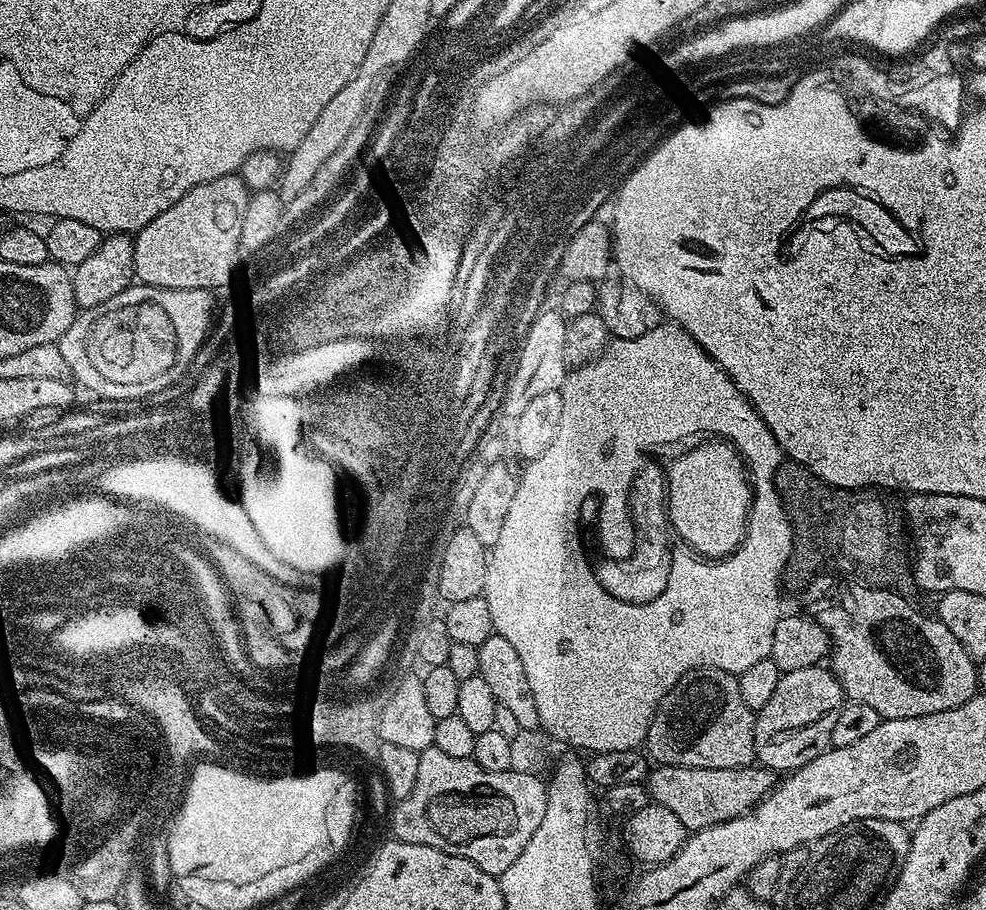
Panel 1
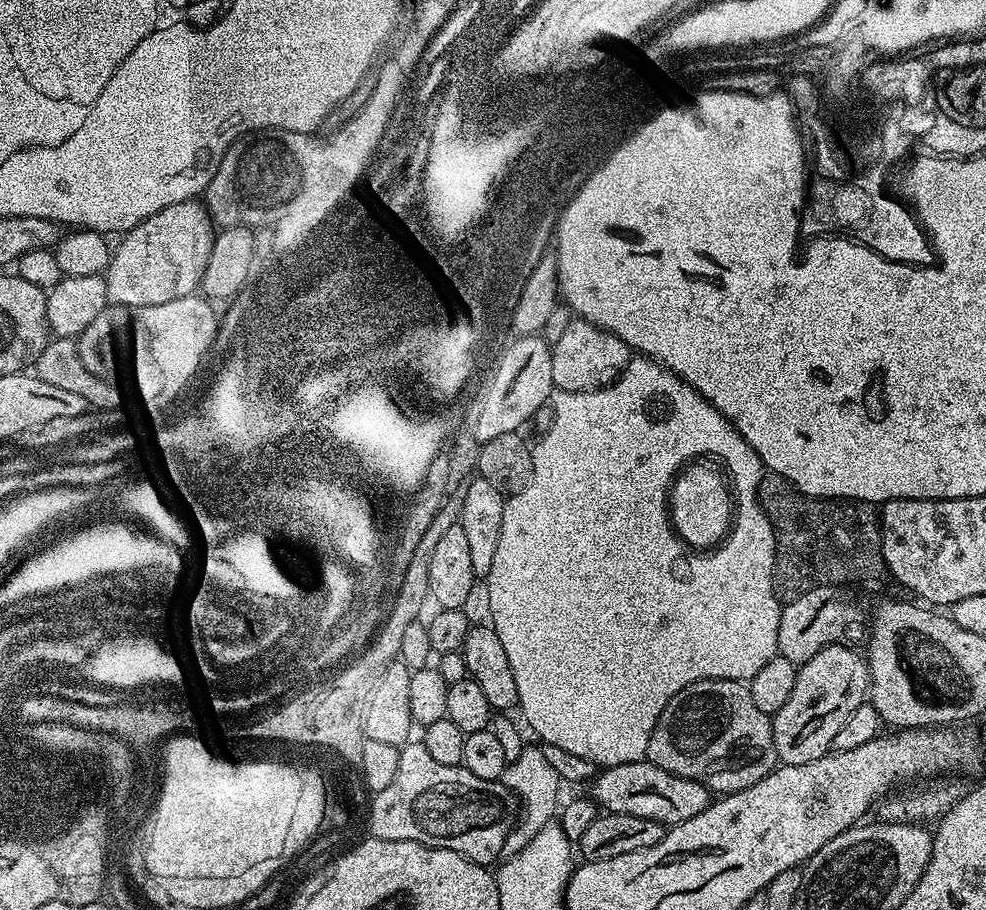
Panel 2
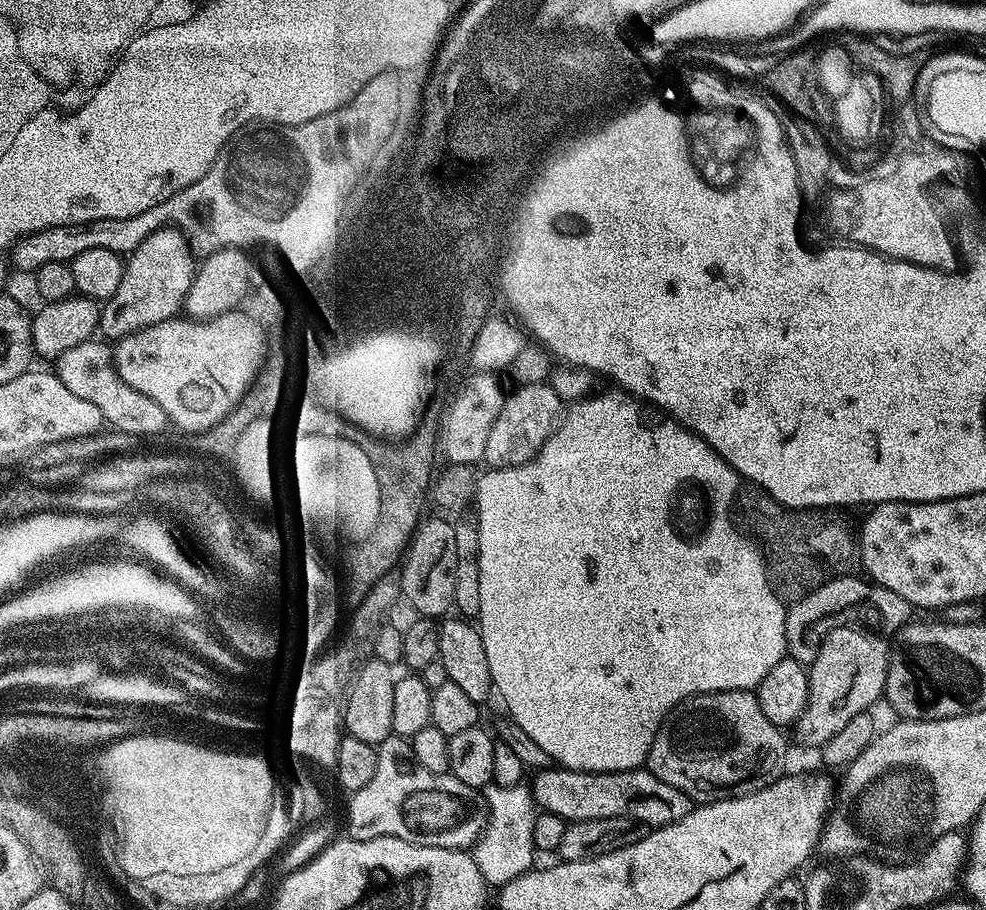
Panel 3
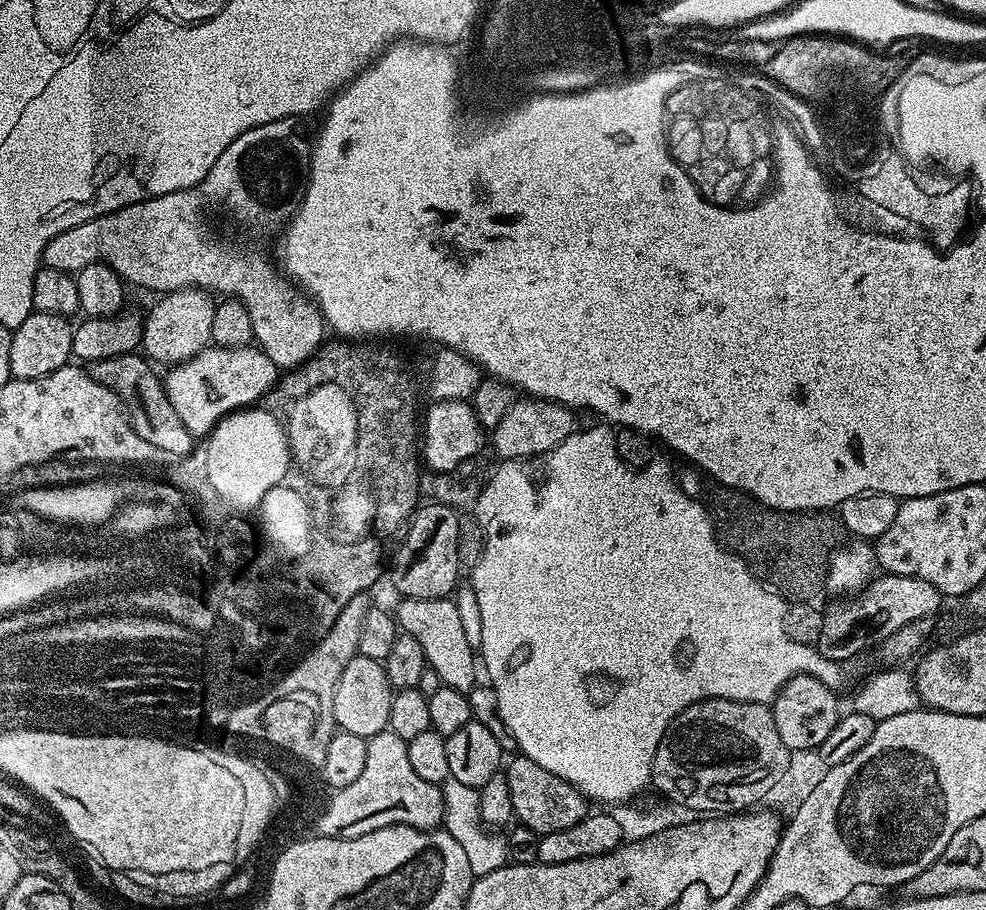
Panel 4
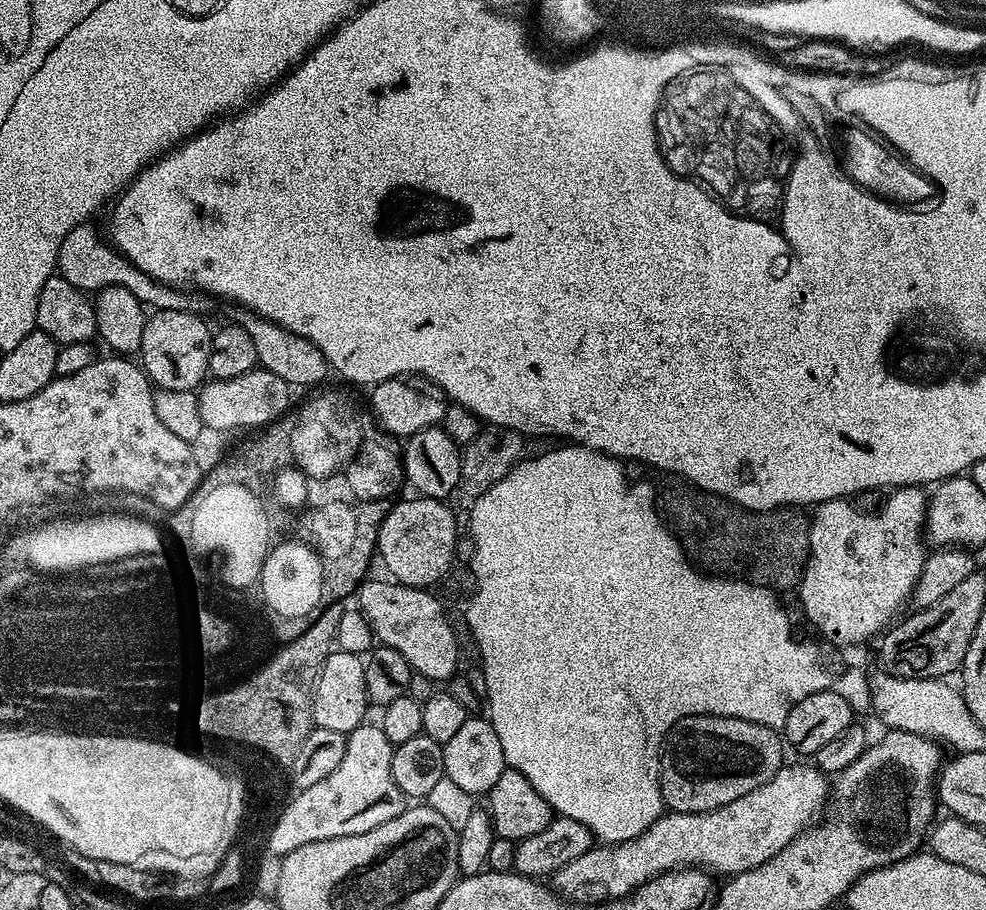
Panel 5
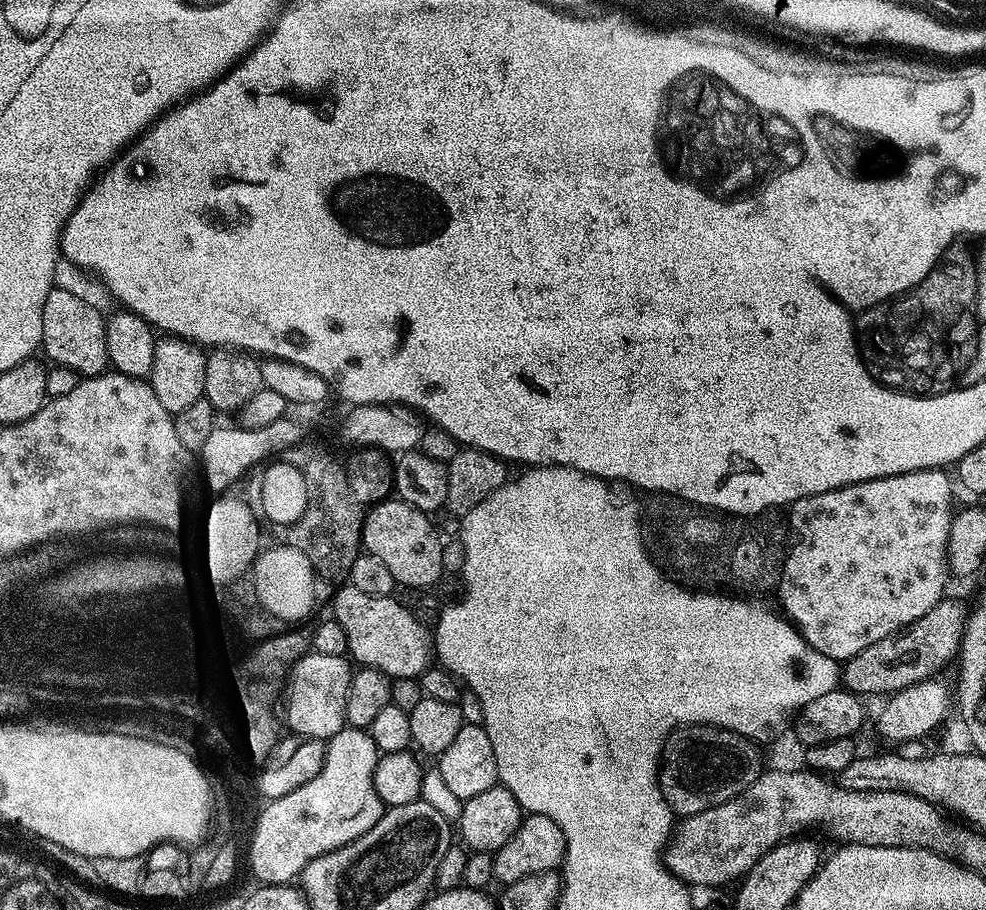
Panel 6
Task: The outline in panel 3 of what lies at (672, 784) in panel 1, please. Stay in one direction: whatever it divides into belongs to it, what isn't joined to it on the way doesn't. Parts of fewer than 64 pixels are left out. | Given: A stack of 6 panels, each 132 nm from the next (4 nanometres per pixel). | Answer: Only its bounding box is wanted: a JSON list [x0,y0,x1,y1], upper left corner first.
[530,766,694,826]

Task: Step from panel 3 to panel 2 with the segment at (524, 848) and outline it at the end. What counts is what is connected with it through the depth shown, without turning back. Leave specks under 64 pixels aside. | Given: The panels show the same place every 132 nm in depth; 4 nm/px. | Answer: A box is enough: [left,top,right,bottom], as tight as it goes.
[499,746,562,854]

